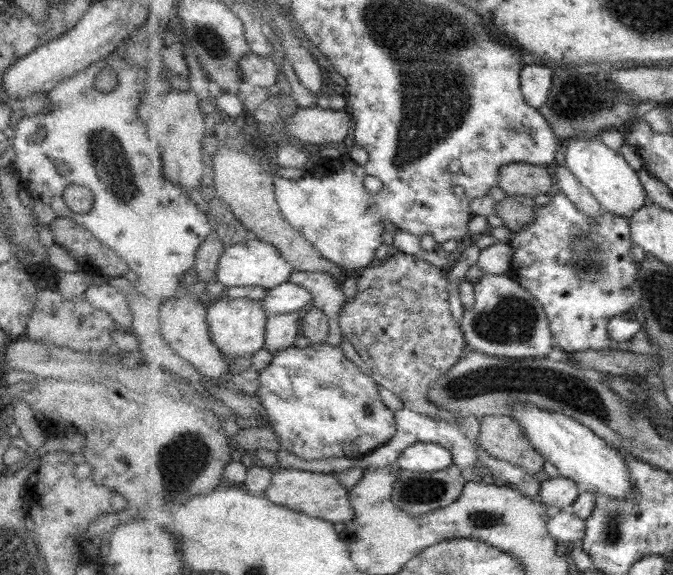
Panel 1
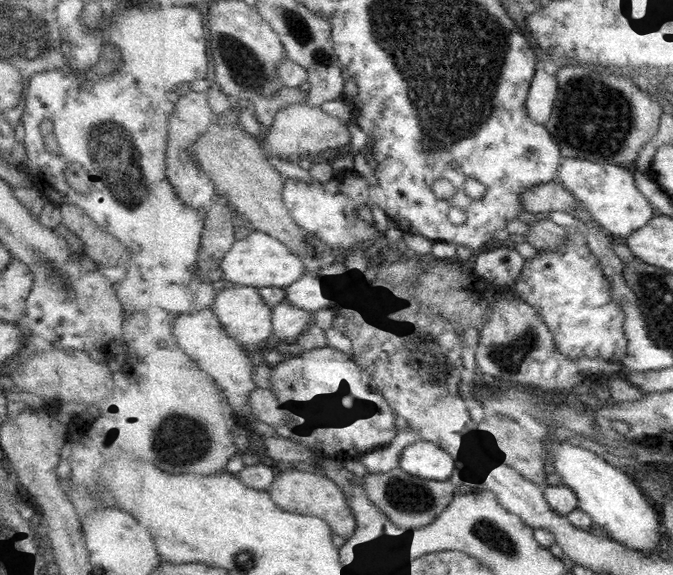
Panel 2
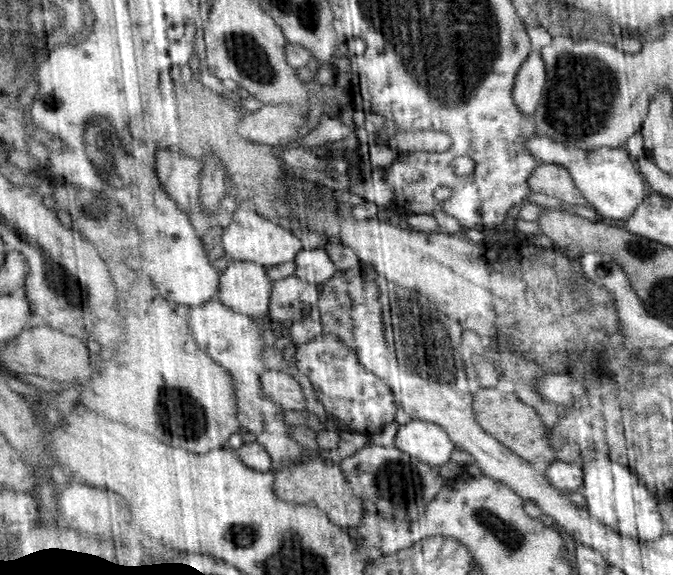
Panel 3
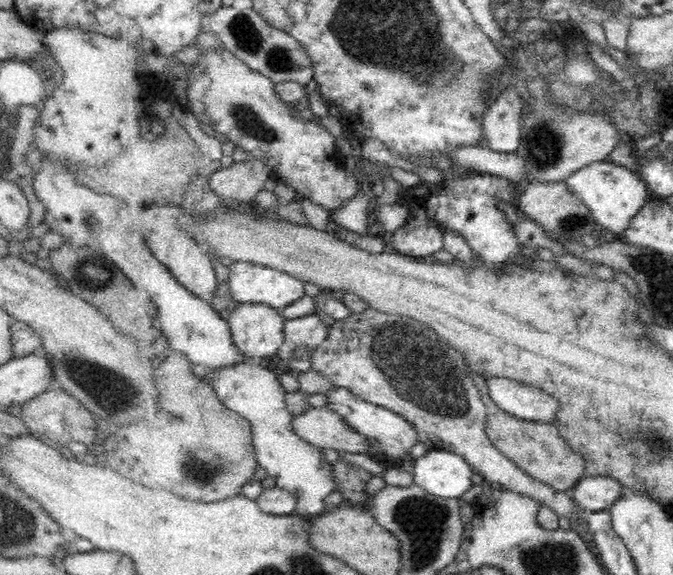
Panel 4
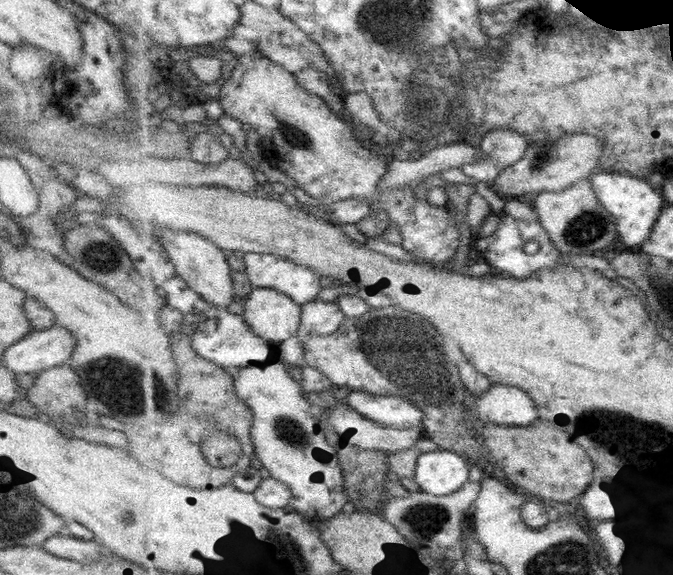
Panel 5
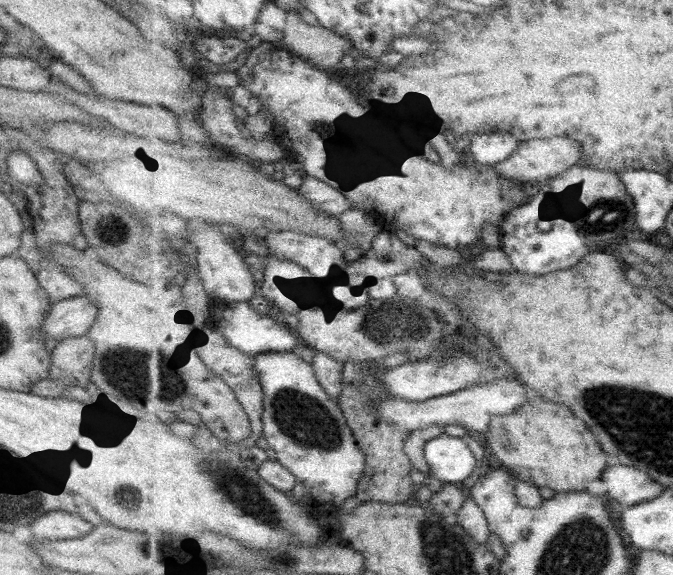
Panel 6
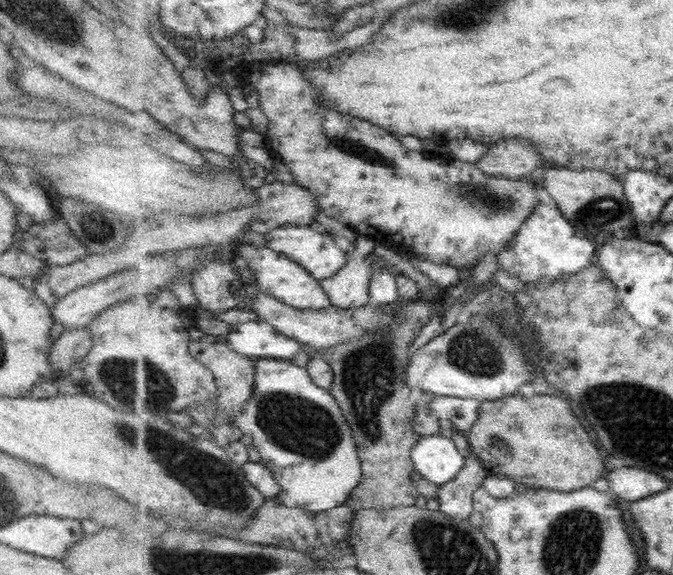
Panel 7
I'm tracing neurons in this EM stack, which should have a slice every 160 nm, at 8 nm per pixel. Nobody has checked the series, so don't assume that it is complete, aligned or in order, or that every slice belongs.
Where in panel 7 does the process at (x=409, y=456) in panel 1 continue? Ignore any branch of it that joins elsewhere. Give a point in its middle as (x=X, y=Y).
(x=436, y=457)

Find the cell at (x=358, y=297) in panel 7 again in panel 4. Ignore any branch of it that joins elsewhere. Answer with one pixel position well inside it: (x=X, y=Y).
(x=305, y=335)

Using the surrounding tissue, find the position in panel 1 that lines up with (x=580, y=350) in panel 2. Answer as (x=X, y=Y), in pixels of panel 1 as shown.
(x=583, y=338)

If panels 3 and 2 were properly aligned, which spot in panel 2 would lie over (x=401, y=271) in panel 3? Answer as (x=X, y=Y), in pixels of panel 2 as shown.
(x=410, y=292)

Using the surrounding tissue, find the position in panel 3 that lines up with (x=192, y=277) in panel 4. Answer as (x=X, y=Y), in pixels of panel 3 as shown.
(x=197, y=223)

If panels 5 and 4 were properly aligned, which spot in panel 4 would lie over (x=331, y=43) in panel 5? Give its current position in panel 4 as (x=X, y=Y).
(x=316, y=49)

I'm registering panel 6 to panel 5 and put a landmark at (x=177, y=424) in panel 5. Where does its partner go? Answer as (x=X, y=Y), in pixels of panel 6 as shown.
(x=182, y=404)

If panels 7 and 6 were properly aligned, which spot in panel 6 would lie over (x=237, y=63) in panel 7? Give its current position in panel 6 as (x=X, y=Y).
(x=253, y=61)

